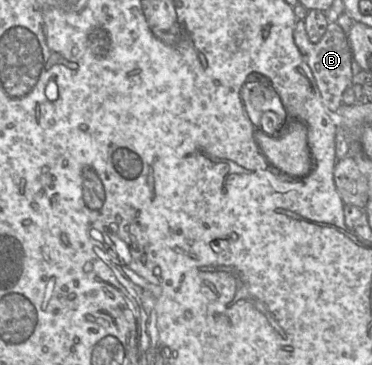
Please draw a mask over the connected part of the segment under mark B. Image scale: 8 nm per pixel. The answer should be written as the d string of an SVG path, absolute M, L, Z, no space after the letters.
M297 20L293 36L303 59L312 71L324 105L330 112L335 113L343 104L342 96L345 89L354 85L352 50L347 35L336 22L329 23L323 37L317 43L313 43L308 38L304 20Z

